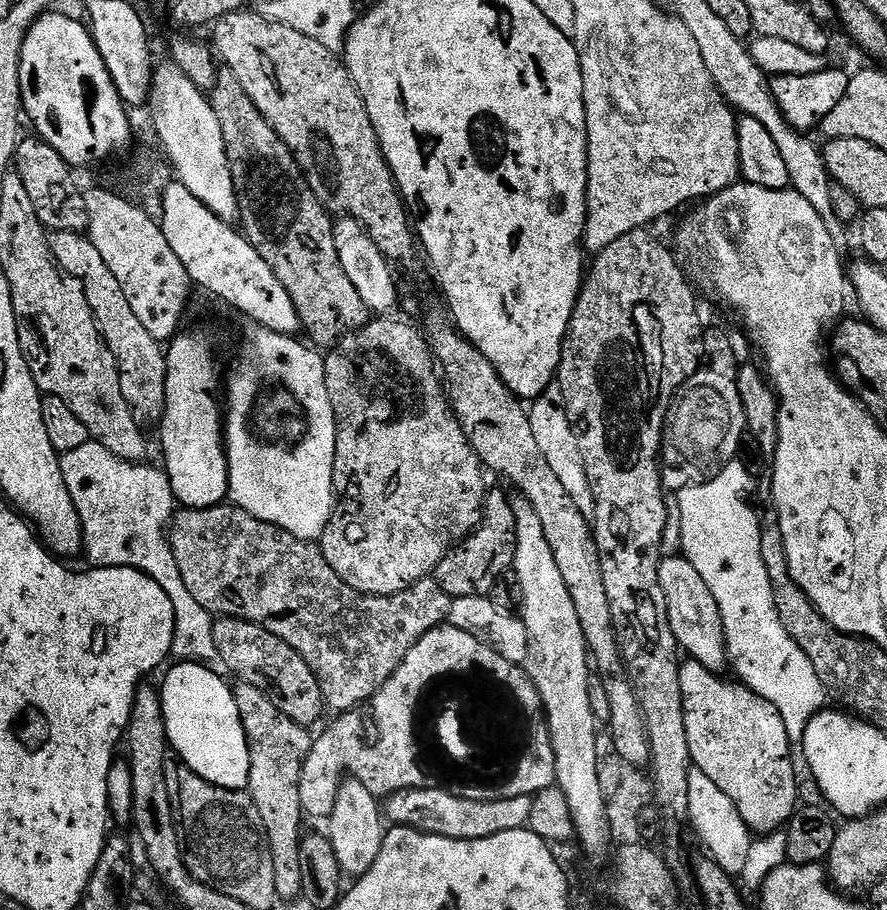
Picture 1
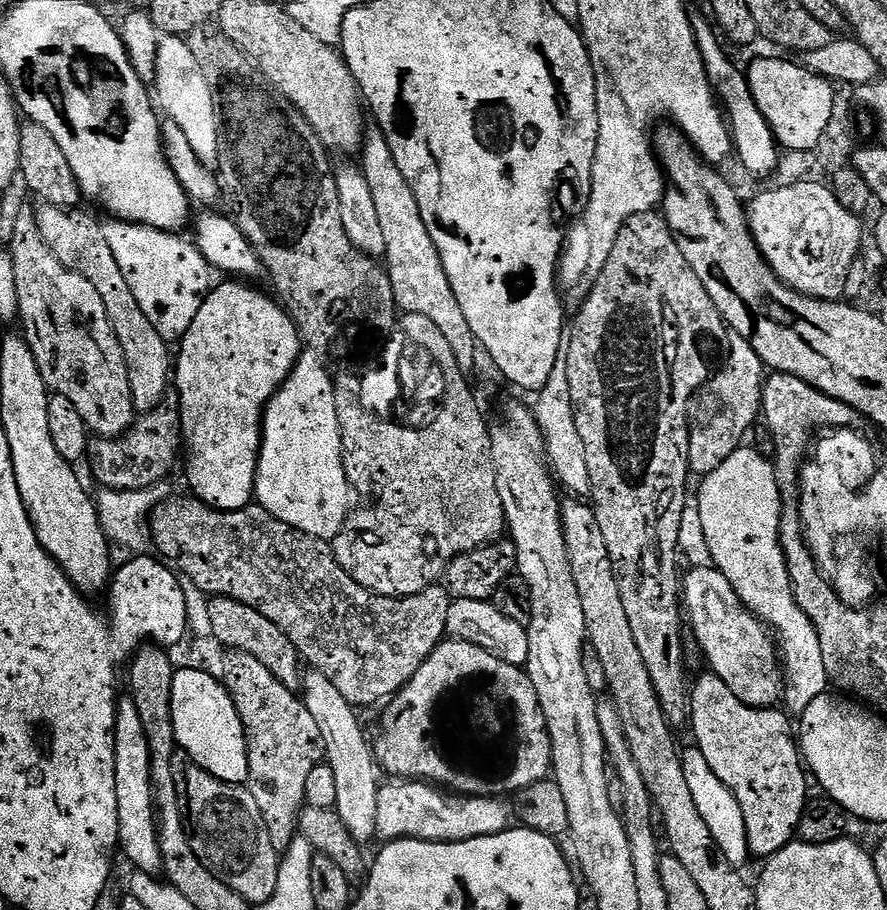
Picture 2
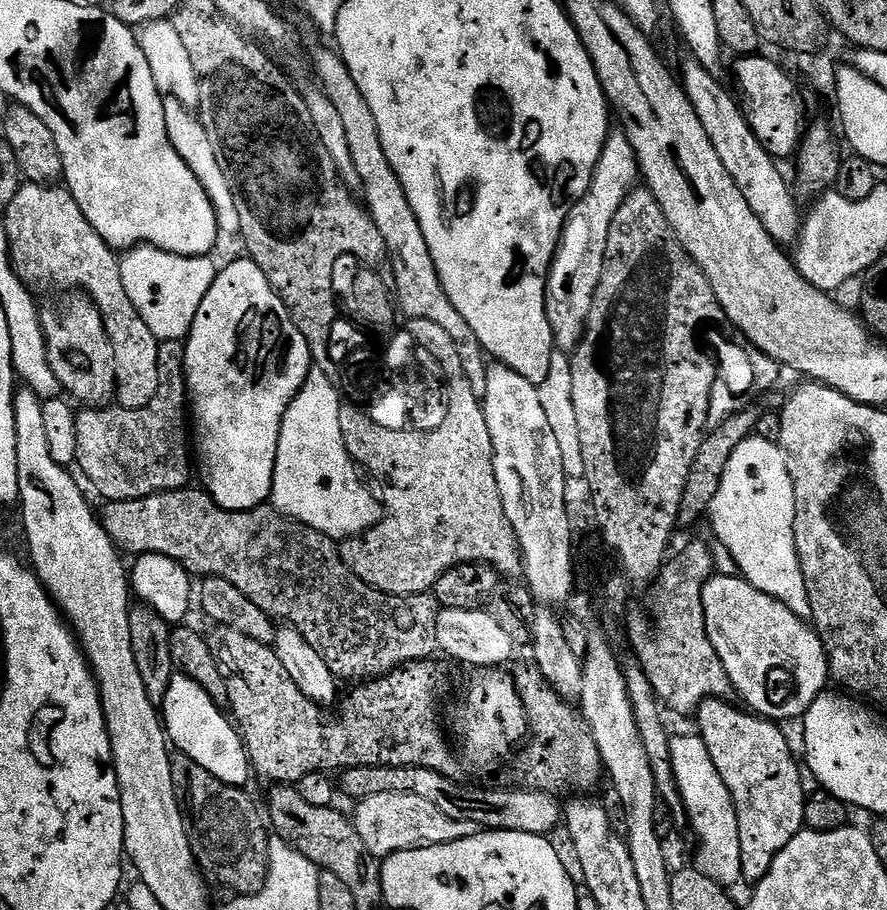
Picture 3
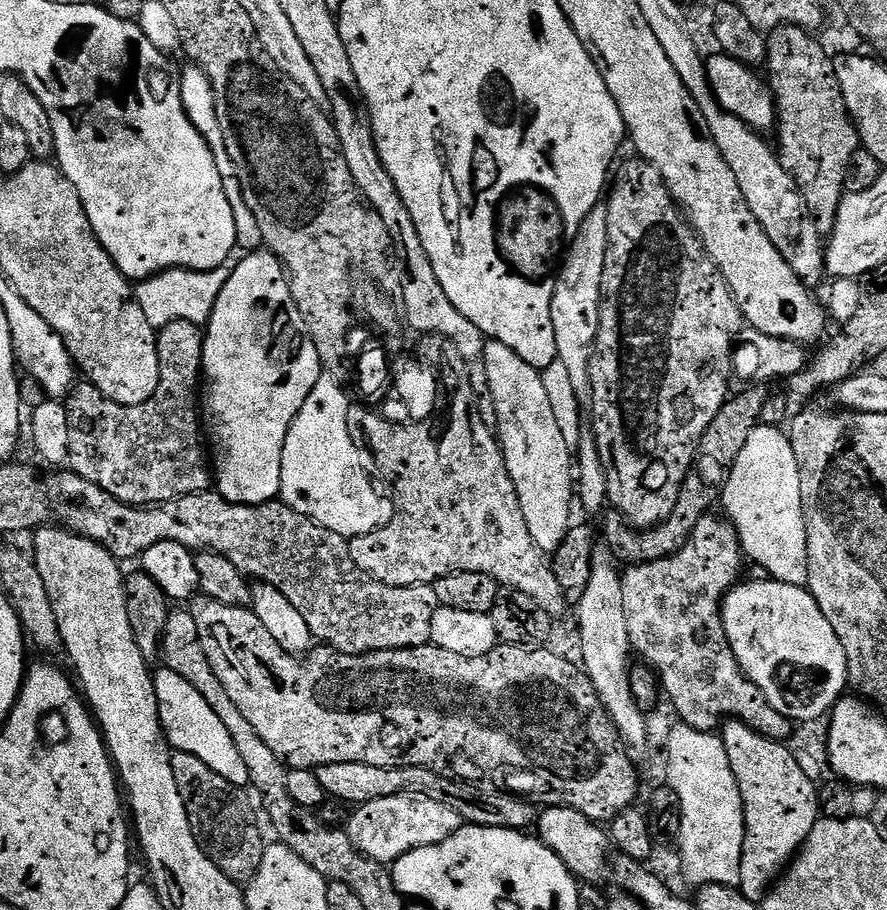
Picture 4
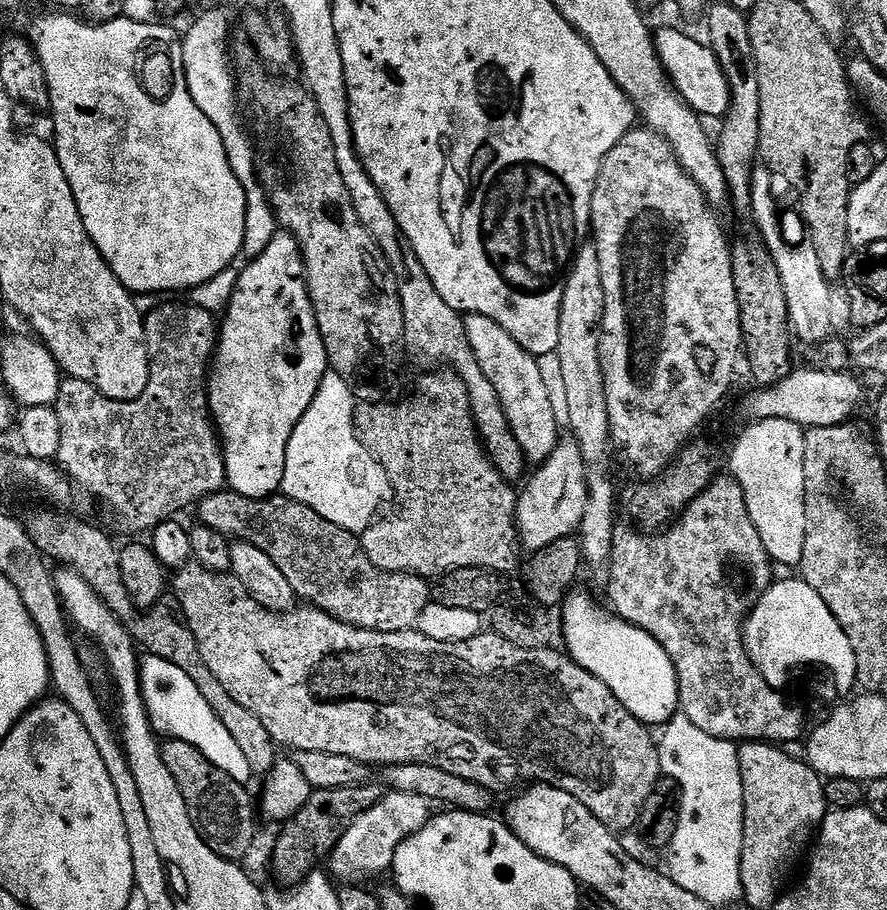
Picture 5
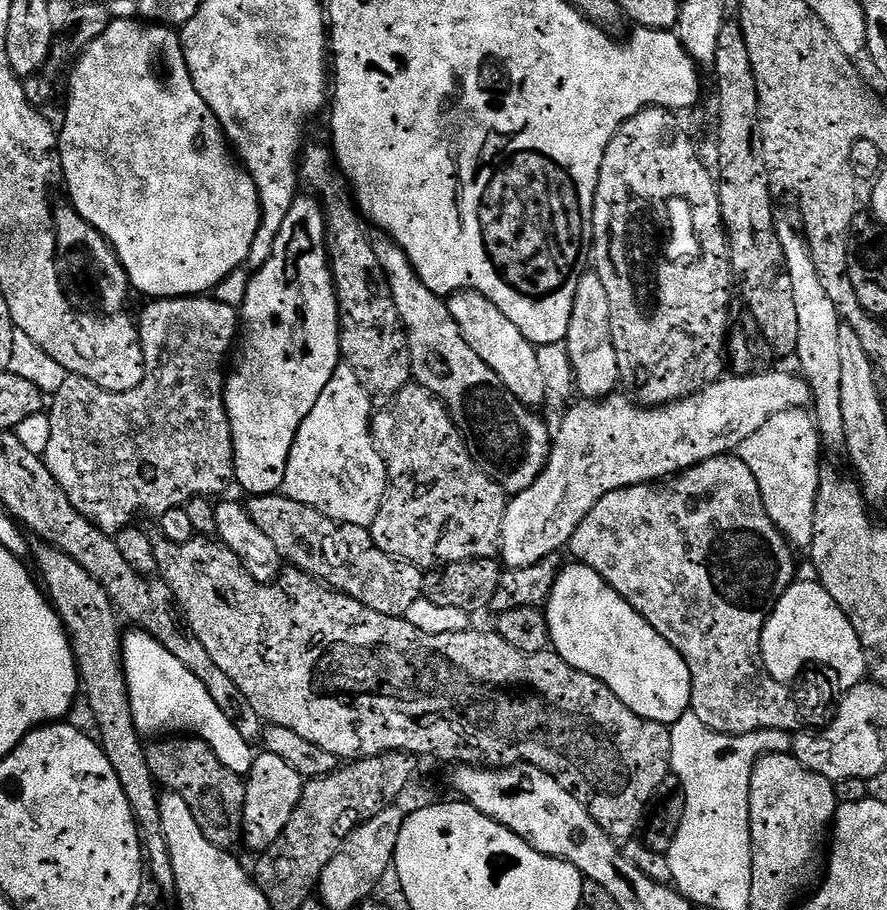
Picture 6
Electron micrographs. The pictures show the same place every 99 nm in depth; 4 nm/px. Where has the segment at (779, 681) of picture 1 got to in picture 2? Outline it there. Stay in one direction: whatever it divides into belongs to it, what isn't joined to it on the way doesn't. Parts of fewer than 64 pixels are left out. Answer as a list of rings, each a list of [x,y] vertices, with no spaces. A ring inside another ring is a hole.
[[[748,447],[737,448],[718,470],[699,481],[696,512],[700,515],[704,544],[712,555],[711,563],[728,579],[737,598],[778,637],[782,668],[788,671],[782,700],[788,703],[789,713],[799,714],[814,702],[814,698],[829,691],[826,662],[822,662],[822,642],[818,642],[810,618],[802,614],[802,606],[798,606],[794,598],[790,574],[780,549],[780,491],[776,469],[769,457],[767,460],[762,453]]]

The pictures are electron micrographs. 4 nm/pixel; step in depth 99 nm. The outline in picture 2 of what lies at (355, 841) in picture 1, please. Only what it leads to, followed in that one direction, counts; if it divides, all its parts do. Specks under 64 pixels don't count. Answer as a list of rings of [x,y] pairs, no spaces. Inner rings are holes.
[[[315,670],[303,673],[302,699],[306,710],[310,710],[314,717],[314,722],[318,722],[318,734],[322,734],[326,763],[334,774],[334,810],[357,844],[367,845],[367,840],[376,836],[376,806],[382,787],[382,772],[369,741],[364,741],[364,732],[360,729],[359,718],[356,717],[357,709],[346,702],[346,698],[342,698],[342,694],[326,678],[326,674]]]

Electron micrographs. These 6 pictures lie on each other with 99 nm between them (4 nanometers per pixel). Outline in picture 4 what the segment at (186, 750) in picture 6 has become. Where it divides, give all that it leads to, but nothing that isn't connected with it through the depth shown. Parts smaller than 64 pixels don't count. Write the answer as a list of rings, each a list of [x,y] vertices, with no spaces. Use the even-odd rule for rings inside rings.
[[[173,751],[174,782],[178,782],[178,794],[186,806],[186,818],[192,827],[198,846],[232,880],[247,882],[252,879],[262,862],[266,840],[260,837],[256,816],[237,785],[226,782],[222,774],[210,770],[206,762],[194,758],[189,752]]]

